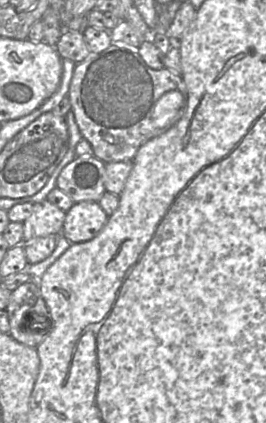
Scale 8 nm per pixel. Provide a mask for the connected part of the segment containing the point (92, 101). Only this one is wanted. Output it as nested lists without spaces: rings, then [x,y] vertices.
[[[113,44],[78,63],[66,98],[70,100],[70,111],[75,116],[82,138],[93,148],[93,156],[106,163],[133,160],[142,145],[162,134],[182,117],[187,103],[182,76],[166,68],[150,68],[140,56],[138,47],[128,44]]]

